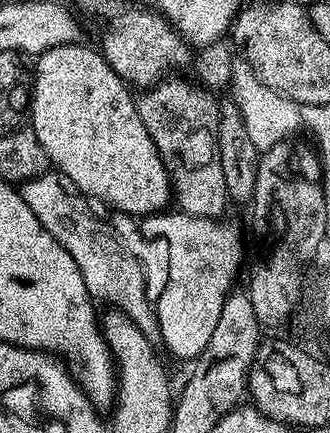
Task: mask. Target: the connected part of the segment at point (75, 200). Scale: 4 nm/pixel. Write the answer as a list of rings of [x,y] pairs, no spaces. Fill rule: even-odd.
[[[49,170],[38,178],[25,180],[18,188],[20,197],[34,210],[38,222],[55,238],[78,262],[82,270],[82,282],[86,282],[89,296],[97,301],[105,300],[105,305],[124,312],[150,338],[159,337],[160,323],[156,320],[153,301],[148,300],[148,284],[144,281],[144,264],[136,253],[132,235],[138,232],[138,224],[133,217],[118,212],[93,200],[72,187],[70,178],[61,172]]]

